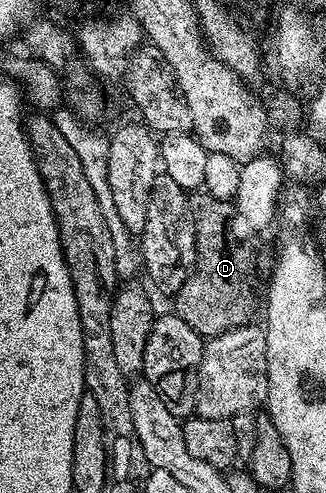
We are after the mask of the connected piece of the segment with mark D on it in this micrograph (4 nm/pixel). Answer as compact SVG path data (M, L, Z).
M206 191L190 192L188 199L195 227L197 263L172 298L171 309L187 327L208 339L250 324L254 320L253 312L259 309L259 293L253 290L252 255L229 234L229 220L235 217L234 202L213 198Z

